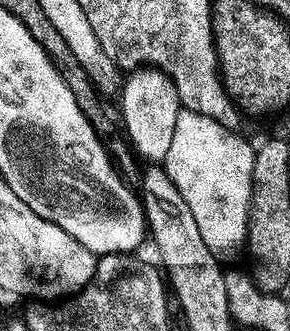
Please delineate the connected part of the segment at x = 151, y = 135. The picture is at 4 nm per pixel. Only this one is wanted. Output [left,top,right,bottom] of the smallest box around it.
[122,66,183,162]

